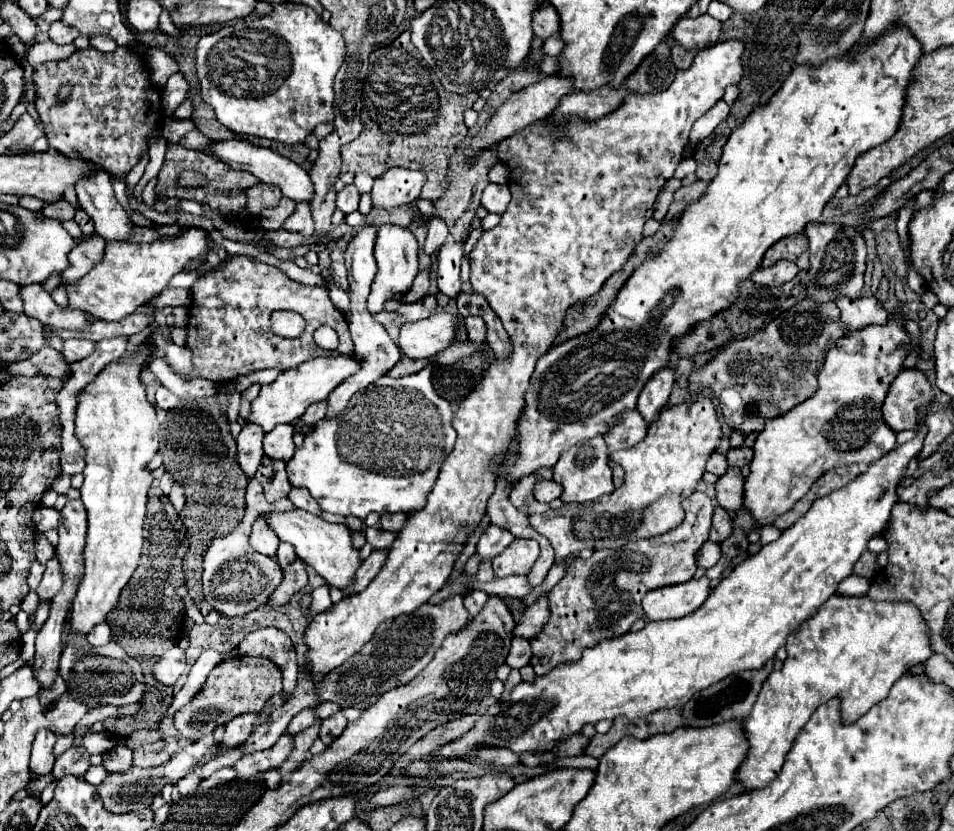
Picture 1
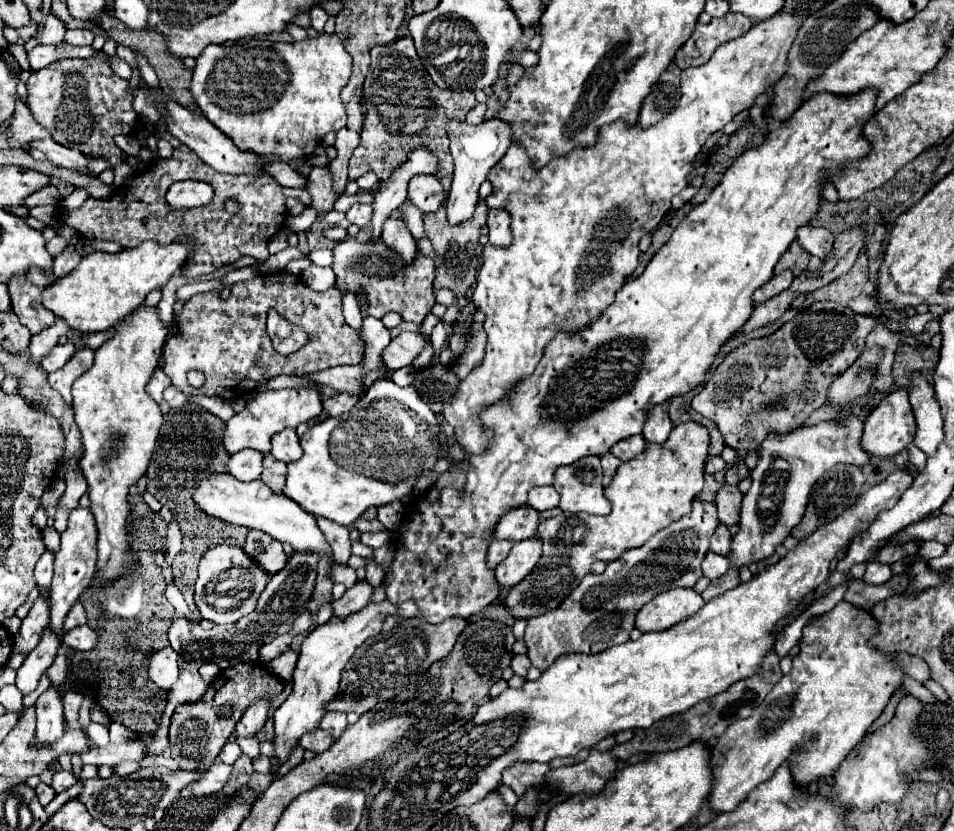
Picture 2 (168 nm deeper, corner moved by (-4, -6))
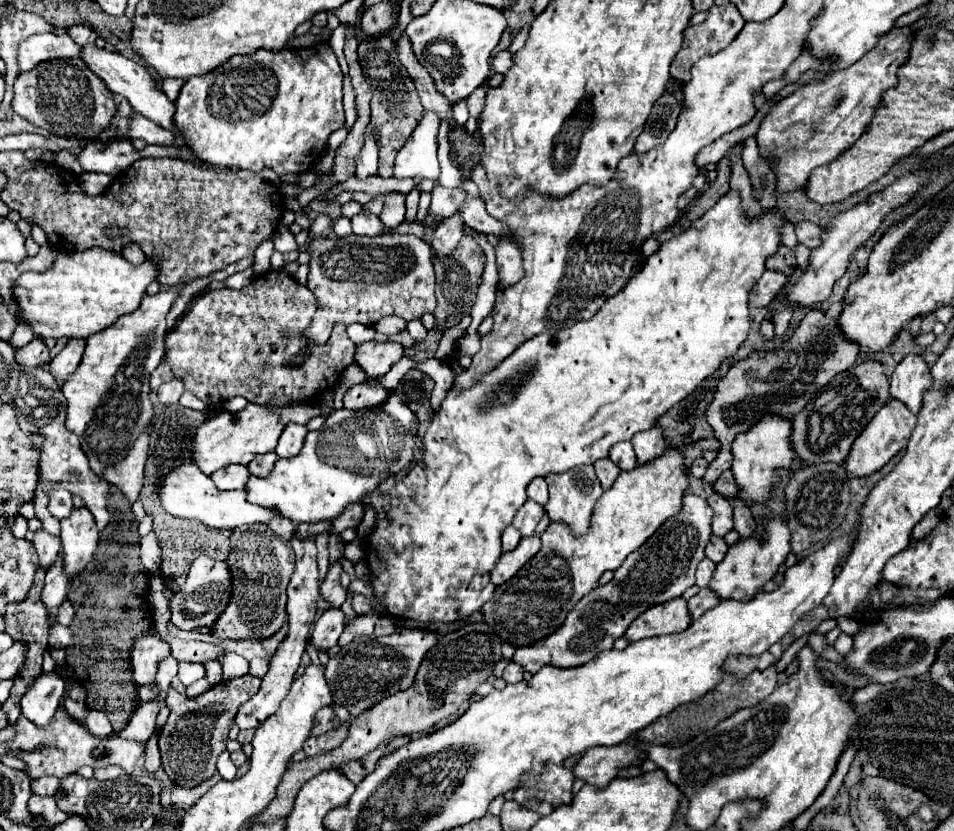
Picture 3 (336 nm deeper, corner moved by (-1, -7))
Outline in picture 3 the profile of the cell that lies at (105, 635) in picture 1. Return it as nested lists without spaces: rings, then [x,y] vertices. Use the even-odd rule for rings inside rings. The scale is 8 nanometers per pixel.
[[[57,624],[57,628],[51,628],[51,632],[49,632],[49,644],[53,644],[53,648],[67,650],[69,646],[73,646],[73,642],[75,642],[75,636],[73,636],[73,632],[67,626]]]

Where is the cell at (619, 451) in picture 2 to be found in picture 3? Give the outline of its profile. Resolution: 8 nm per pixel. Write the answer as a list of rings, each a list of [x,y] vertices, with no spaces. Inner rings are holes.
[[[621,442],[621,444],[615,444],[609,452],[609,458],[621,468],[621,470],[633,470],[637,466],[637,456],[635,456],[635,450],[633,450],[633,444],[631,442]]]

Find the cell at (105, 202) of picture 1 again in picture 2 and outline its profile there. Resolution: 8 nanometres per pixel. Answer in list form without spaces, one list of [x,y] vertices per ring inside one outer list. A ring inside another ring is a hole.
[[[44,137],[44,139],[36,139],[36,143],[32,143],[34,149],[42,151],[46,155],[48,161],[52,161],[58,167],[66,167],[66,169],[74,169],[80,173],[86,173],[86,163],[88,157],[82,155],[76,149],[64,147],[60,143],[56,143],[52,137]]]

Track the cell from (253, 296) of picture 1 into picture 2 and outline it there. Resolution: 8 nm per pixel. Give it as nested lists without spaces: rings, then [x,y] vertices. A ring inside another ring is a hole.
[[[278,271],[234,283],[226,299],[222,299],[218,291],[198,293],[188,299],[178,317],[178,333],[168,337],[164,345],[162,371],[172,379],[172,385],[186,395],[234,401],[258,391],[268,379],[278,375],[310,375],[338,365],[356,365],[362,355],[364,345],[342,315],[342,293],[334,287],[324,293],[312,291],[300,277]],[[270,309],[282,313],[290,323],[304,327],[304,331],[312,335],[312,341],[292,355],[278,355],[266,333]],[[190,369],[198,369],[206,375],[206,383],[200,389],[188,385],[186,373]]]

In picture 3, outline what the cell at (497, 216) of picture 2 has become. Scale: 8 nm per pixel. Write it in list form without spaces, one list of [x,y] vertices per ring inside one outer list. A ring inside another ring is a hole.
[[[501,236],[497,246],[497,268],[499,268],[499,282],[515,284],[515,280],[521,278],[523,264],[521,264],[521,252],[517,250],[515,242],[509,236]]]

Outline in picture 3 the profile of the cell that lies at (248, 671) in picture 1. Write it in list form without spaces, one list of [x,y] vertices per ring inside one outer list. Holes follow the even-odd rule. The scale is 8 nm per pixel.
[[[245,674],[241,678],[215,684],[197,698],[179,696],[173,688],[169,688],[167,706],[171,708],[171,714],[167,718],[167,724],[163,726],[159,738],[159,750],[161,750],[163,770],[169,774],[169,778],[175,784],[193,788],[215,772],[217,756],[225,750],[225,740],[229,734],[229,726],[235,720],[237,708],[243,702],[247,702],[259,690],[259,686],[261,686],[259,678]]]

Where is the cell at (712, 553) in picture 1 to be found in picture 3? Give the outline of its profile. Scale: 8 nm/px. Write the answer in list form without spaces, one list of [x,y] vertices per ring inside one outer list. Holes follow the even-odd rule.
[[[701,560],[701,564],[697,566],[697,586],[699,588],[705,588],[705,586],[709,586],[709,582],[711,582],[711,578],[713,578],[713,572],[715,572],[715,562],[713,560]]]

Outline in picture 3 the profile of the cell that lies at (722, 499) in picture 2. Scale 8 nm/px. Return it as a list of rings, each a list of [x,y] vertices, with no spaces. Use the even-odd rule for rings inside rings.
[[[711,494],[707,498],[709,506],[715,510],[715,518],[713,518],[713,534],[717,536],[725,536],[731,528],[733,528],[733,506],[727,498],[723,498],[721,494]]]

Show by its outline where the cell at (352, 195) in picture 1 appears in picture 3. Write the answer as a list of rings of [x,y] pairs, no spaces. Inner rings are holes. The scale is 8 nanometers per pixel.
[[[361,210],[359,214],[355,214],[351,218],[351,224],[353,224],[353,232],[359,236],[377,236],[381,234],[381,230],[385,232],[385,226],[381,224],[379,216],[371,214],[369,210]]]

